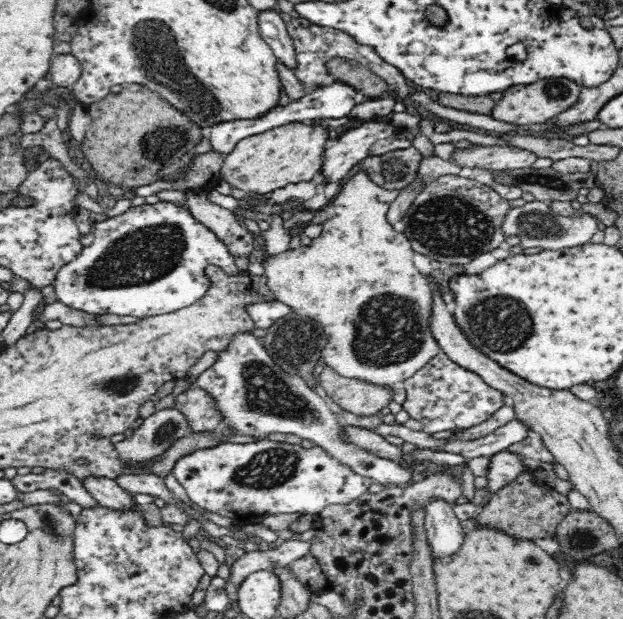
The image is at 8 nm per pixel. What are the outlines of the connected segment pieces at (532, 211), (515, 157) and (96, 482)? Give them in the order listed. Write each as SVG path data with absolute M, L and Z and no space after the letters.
M533 200L521 207L512 207L504 217L502 233L504 240L509 236L517 236L520 239L520 248L539 248L544 250L562 250L589 244L598 228L599 220L590 213L585 215L562 216L552 212L548 203Z
M472 145L465 149L454 149L449 158L457 167L484 168L484 170L523 169L530 168L538 155L529 150L514 146L483 146Z
M104 477L83 478L86 490L99 506L111 510L134 510L138 508L133 494L124 490L114 479Z

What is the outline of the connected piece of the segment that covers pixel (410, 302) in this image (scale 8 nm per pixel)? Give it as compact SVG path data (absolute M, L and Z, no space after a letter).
M365 170L360 171L330 201L330 219L322 224L322 234L310 245L289 249L270 258L261 254L267 286L275 300L286 304L296 314L318 321L326 331L328 342L321 352L322 363L330 366L339 377L354 378L392 390L417 374L441 352L429 325L434 304L431 279L423 276L414 265L410 240L392 227L386 218L390 204L400 191L382 188L372 182Z

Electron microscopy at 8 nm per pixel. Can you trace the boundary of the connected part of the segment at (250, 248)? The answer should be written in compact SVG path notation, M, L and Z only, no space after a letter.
M206 191L186 192L187 204L194 218L226 244L235 258L250 256L256 250L253 235L246 230L238 216L229 209L210 202Z

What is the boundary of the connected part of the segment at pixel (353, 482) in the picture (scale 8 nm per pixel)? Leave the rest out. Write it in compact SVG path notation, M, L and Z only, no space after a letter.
M266 440L249 444L231 444L224 442L213 447L195 450L181 456L173 466L171 473L185 488L192 503L208 512L216 512L220 516L231 518L233 526L254 524L254 520L264 521L266 517L277 514L317 515L330 505L346 505L360 498L372 484L370 477L356 474L348 465L342 465L338 459L326 453L318 445L304 448L300 444L288 444Z

